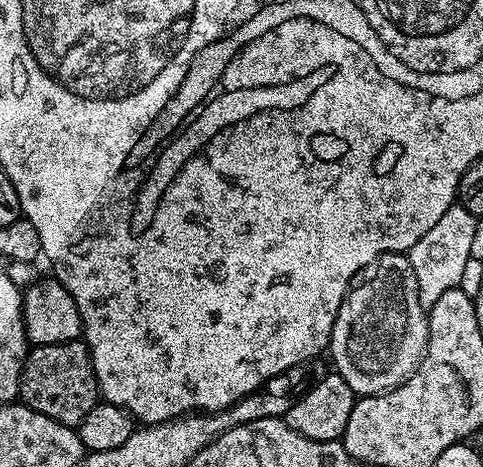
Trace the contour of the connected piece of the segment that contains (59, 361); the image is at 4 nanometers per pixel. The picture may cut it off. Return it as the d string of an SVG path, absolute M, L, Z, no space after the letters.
M76 340L65 344L31 346L23 361L23 375L19 381L19 398L22 405L33 408L66 426L78 427L89 408L101 400L93 360L86 342Z

